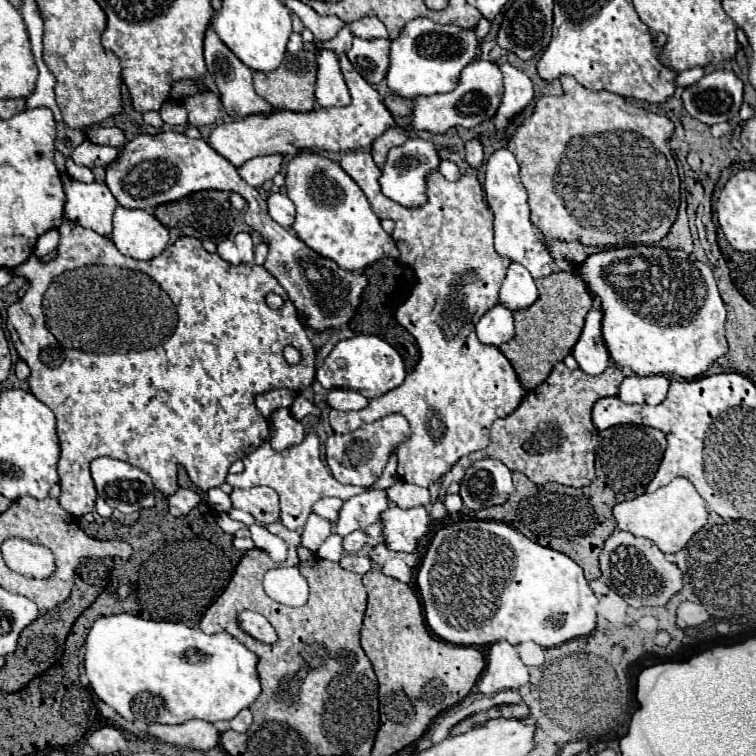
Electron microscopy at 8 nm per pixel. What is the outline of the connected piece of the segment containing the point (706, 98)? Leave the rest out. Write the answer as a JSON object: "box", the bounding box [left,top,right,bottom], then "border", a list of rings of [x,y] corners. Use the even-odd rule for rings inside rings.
{"box":[682,70,742,126],"border":[[[714,70],[710,74],[706,74],[700,82],[696,82],[694,86],[688,86],[682,92],[682,104],[692,118],[696,118],[708,126],[714,126],[720,122],[730,122],[732,118],[736,118],[736,114],[742,106],[742,80],[732,70]]]}

